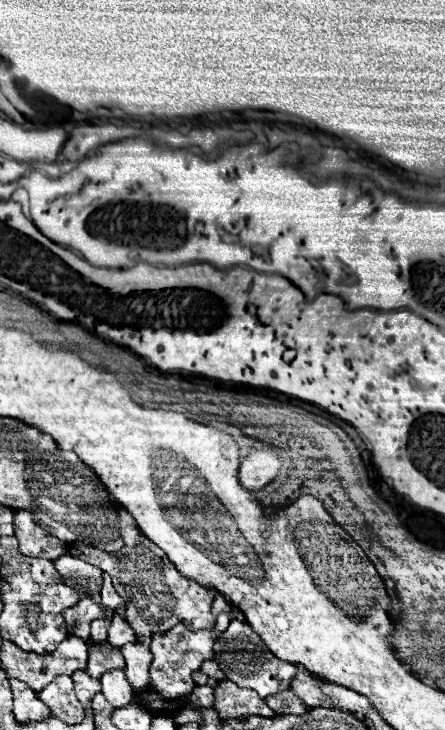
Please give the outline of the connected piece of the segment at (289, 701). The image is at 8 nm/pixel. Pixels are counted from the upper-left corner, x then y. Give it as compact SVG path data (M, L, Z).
M280 690L280 694L272 694L264 700L276 714L304 714L308 708L304 706L302 700L292 694L292 690Z

